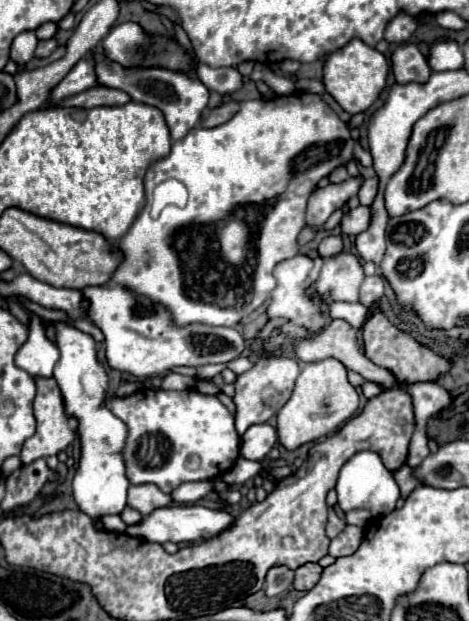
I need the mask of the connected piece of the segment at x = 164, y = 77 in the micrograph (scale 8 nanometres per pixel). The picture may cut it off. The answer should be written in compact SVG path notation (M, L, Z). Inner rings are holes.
M94 48L94 52L98 54L98 66L96 66L98 82L102 86L118 88L118 90L126 92L136 102L156 106L158 110L162 110L166 116L172 140L180 140L182 136L186 136L186 132L190 132L192 128L198 126L204 110L208 108L208 100L210 100L208 88L198 78L190 78L186 74L170 72L164 68L148 68L148 70L144 70L144 68L122 68L120 64L106 60L98 48Z

